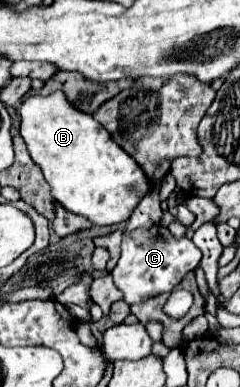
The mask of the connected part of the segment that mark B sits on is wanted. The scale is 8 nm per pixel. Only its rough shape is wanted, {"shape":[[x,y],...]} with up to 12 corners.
{"shape":[[61,90],[19,102],[51,194],[93,224],[149,192],[139,164]]}

